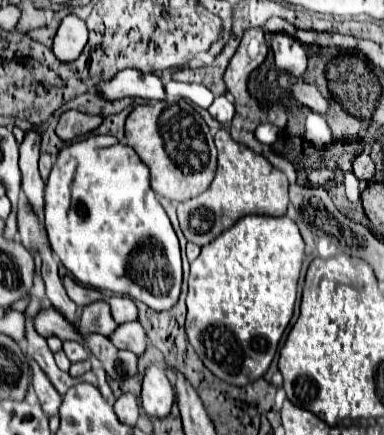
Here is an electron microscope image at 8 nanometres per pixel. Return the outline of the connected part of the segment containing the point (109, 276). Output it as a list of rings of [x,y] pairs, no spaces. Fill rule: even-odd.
[[[92,134],[59,152],[44,194],[48,240],[68,272],[84,286],[128,294],[156,312],[170,310],[178,302],[182,286],[180,244],[170,218],[148,184],[148,166],[128,144],[116,142],[114,136]],[[134,230],[136,242],[132,242]],[[136,246],[144,248],[134,254],[128,266],[128,254]]]

